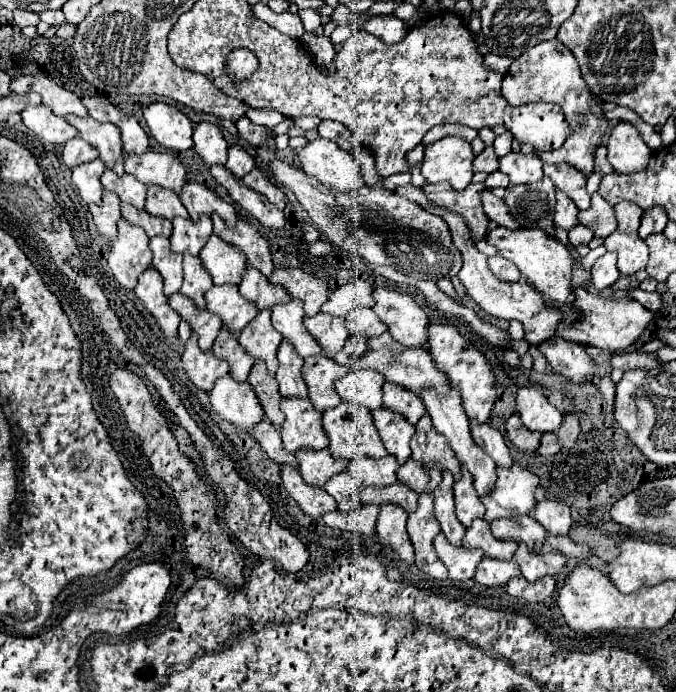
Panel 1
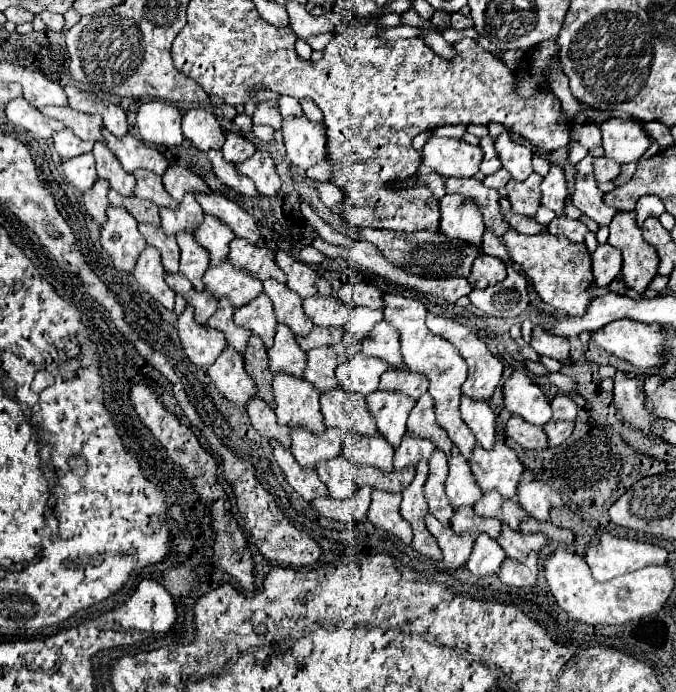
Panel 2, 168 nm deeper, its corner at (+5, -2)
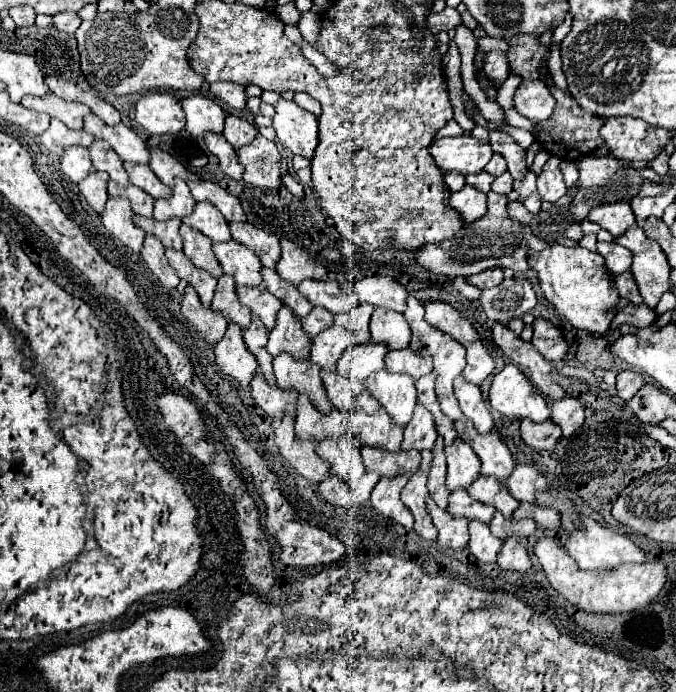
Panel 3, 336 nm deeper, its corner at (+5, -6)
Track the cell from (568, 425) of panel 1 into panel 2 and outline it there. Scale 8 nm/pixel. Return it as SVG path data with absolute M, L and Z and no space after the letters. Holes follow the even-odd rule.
M555 396L551 402L551 408L553 408L553 420L575 422L575 418L577 418L577 406L567 396Z

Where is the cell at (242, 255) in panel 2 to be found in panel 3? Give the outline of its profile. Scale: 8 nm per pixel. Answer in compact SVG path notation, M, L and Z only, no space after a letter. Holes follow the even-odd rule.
M231 222L229 228L231 228L231 234L237 242L241 242L257 252L257 256L261 258L265 268L271 268L271 270L275 268L279 254L281 254L279 238L275 234L265 232L249 222Z

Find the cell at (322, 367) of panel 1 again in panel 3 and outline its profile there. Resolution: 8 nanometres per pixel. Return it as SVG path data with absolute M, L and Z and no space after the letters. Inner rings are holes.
M363 302L347 314L337 314L333 318L333 326L325 328L319 336L315 336L311 348L311 362L319 364L327 372L335 370L337 360L349 346L369 340L371 312L373 306Z

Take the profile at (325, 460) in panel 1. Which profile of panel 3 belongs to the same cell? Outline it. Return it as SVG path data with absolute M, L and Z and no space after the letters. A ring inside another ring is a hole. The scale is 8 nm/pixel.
M299 394L297 398L297 422L295 434L299 438L315 438L321 442L323 438L339 438L349 430L351 410L331 410L331 414L317 414L317 408Z

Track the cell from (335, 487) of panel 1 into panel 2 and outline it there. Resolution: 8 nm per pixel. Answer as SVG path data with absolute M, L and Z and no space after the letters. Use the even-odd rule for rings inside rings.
M341 454L329 462L319 462L315 472L319 474L321 482L329 488L329 496L335 500L345 500L355 492L355 480L359 466L341 458Z

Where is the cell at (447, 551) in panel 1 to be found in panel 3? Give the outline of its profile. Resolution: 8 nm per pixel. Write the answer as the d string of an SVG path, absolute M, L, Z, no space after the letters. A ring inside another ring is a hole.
M431 496L427 498L427 510L433 518L433 524L435 524L437 532L439 532L437 540L439 540L441 546L447 546L447 548L467 546L467 542L469 542L469 530L467 530L469 520L467 518L449 516L447 510L441 510L439 506L435 506Z

